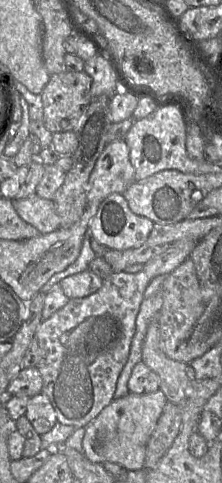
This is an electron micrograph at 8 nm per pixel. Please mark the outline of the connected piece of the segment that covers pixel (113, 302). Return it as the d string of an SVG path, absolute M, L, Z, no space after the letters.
M182 239L162 254L148 261L138 273L113 272L104 279L102 287L86 297L72 298L61 309L39 325L35 338L41 349L37 367L41 373L42 393L47 395L57 421L75 428L87 426L114 399L118 378L125 366L136 332L136 318L149 283L157 276L170 274L187 258L196 247L197 239Z

